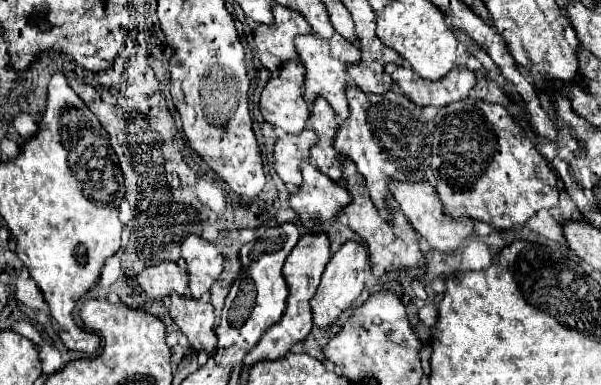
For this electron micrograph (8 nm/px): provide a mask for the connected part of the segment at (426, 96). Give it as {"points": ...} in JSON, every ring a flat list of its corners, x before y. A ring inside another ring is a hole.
{"points":[[392,63,386,65,386,73,402,89,402,93,410,101,414,101,418,107,426,107,426,105,446,107,454,101,462,101,468,97,470,89,476,85,474,73,468,69,460,69,460,67,454,67,448,73,448,77,440,81,422,79,410,67,392,65]]}

